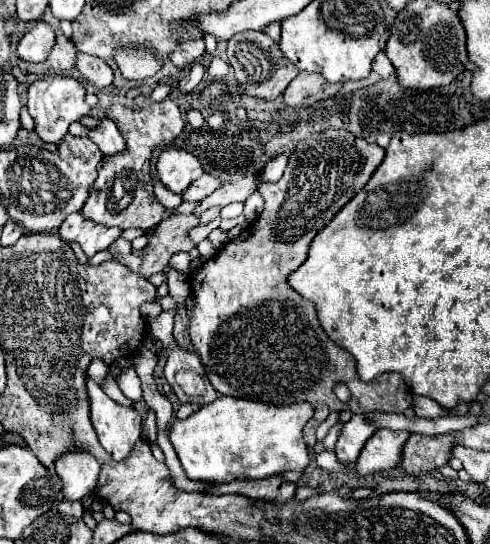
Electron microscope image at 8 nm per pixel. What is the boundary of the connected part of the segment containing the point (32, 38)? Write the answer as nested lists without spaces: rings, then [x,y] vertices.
[[[38,20],[34,28],[30,28],[24,38],[18,42],[16,54],[26,62],[42,62],[50,54],[54,44],[54,30],[48,22]]]

